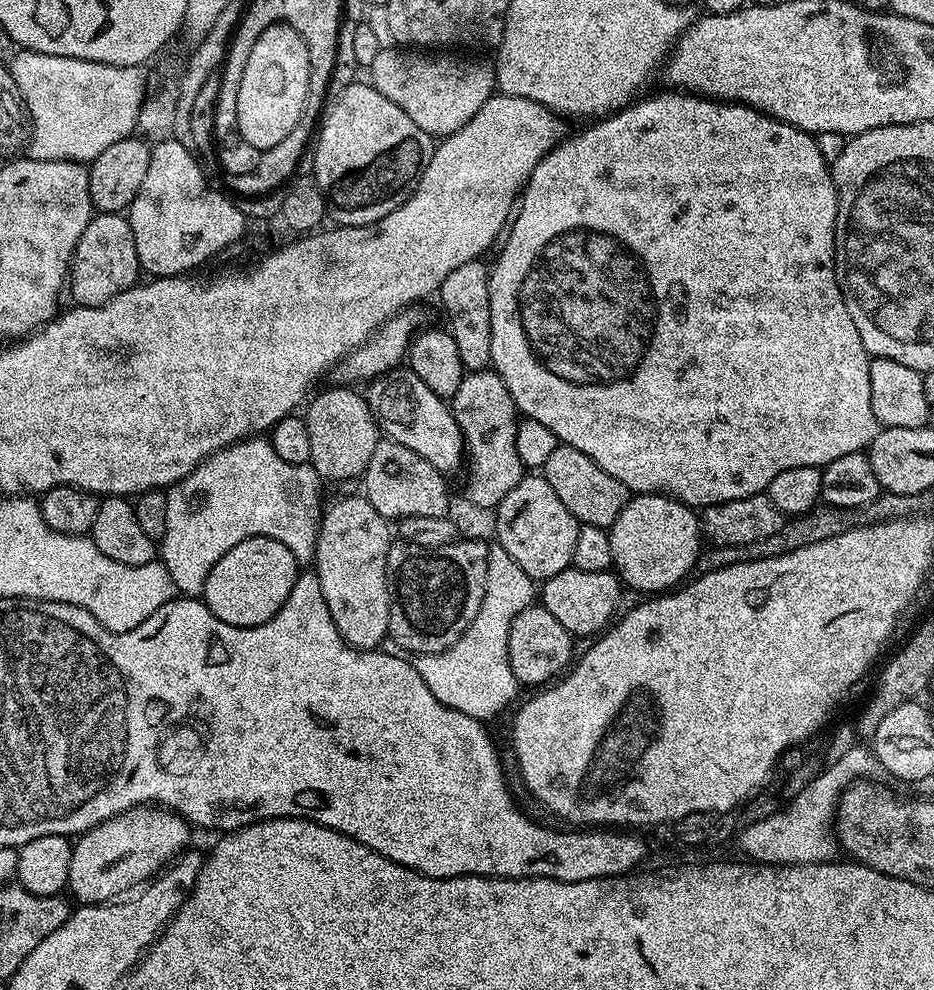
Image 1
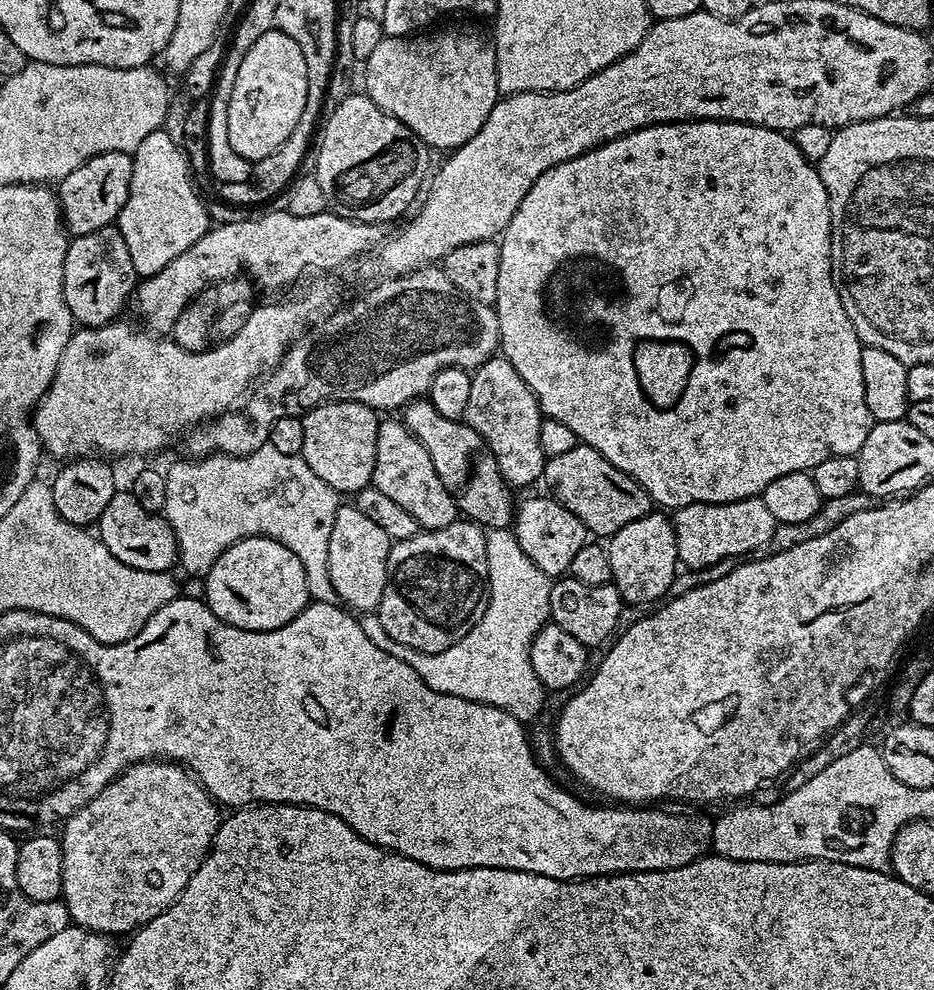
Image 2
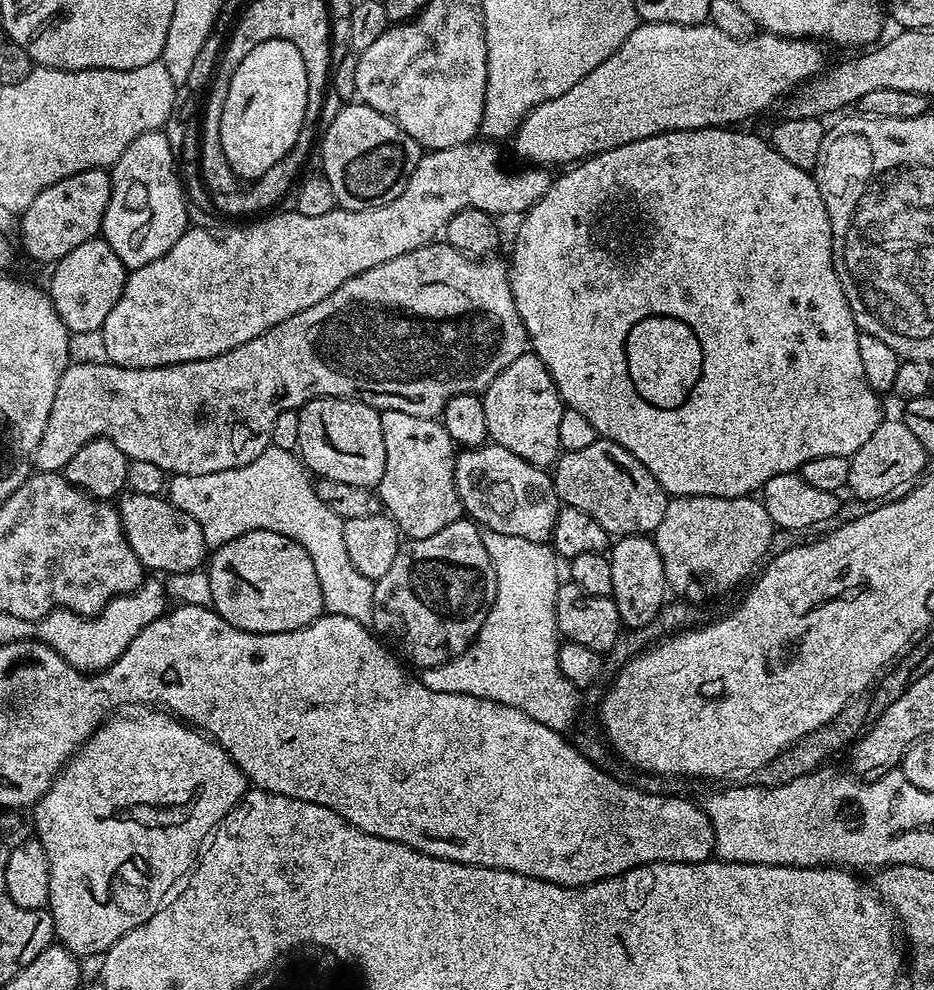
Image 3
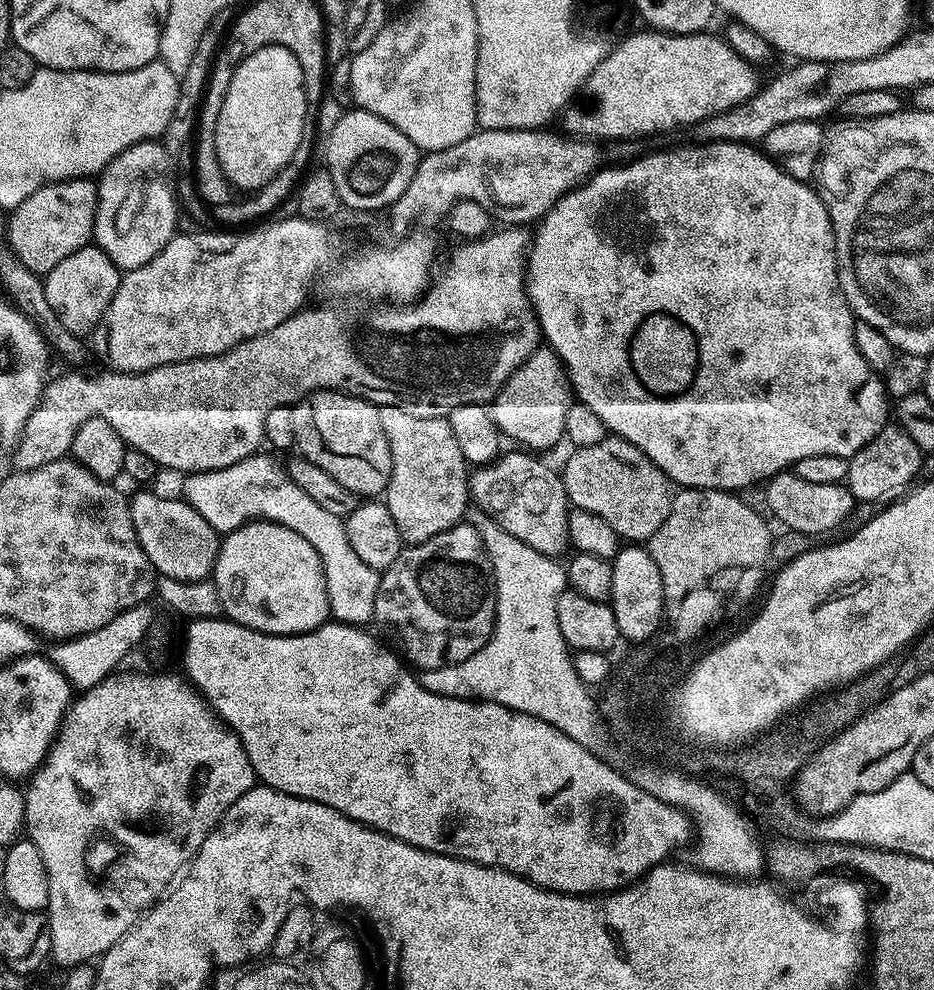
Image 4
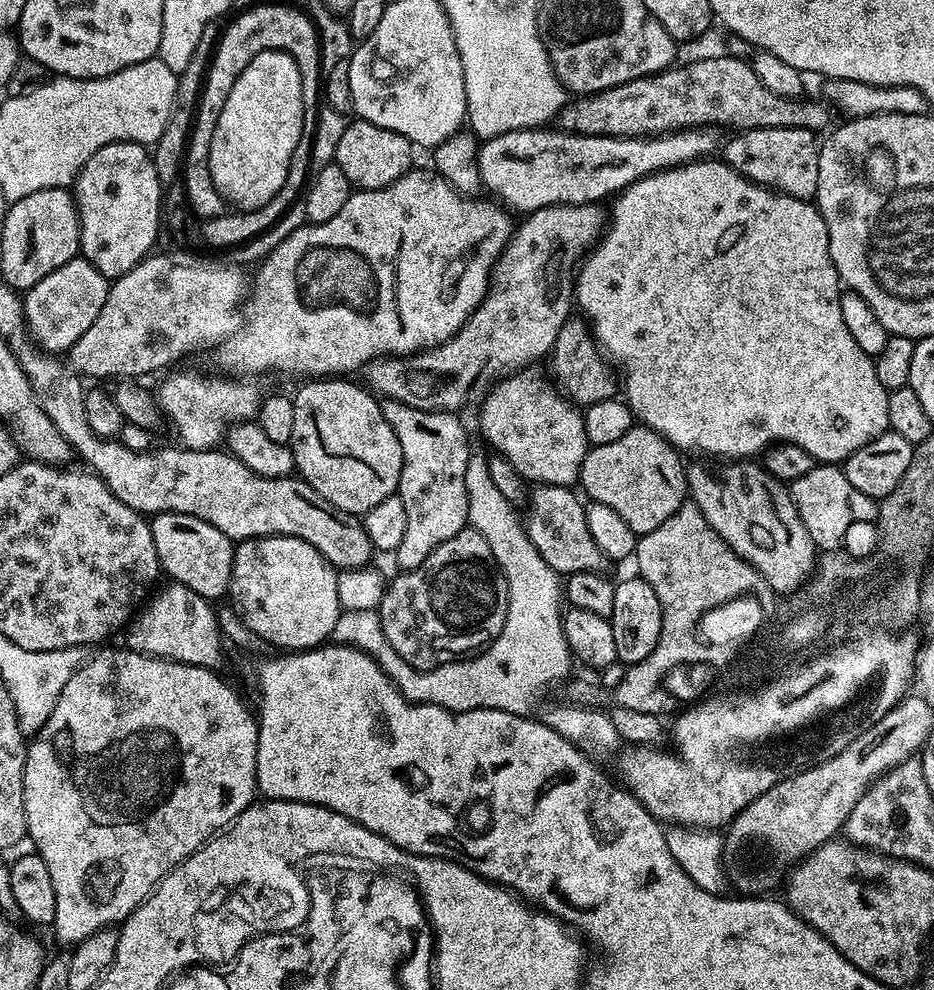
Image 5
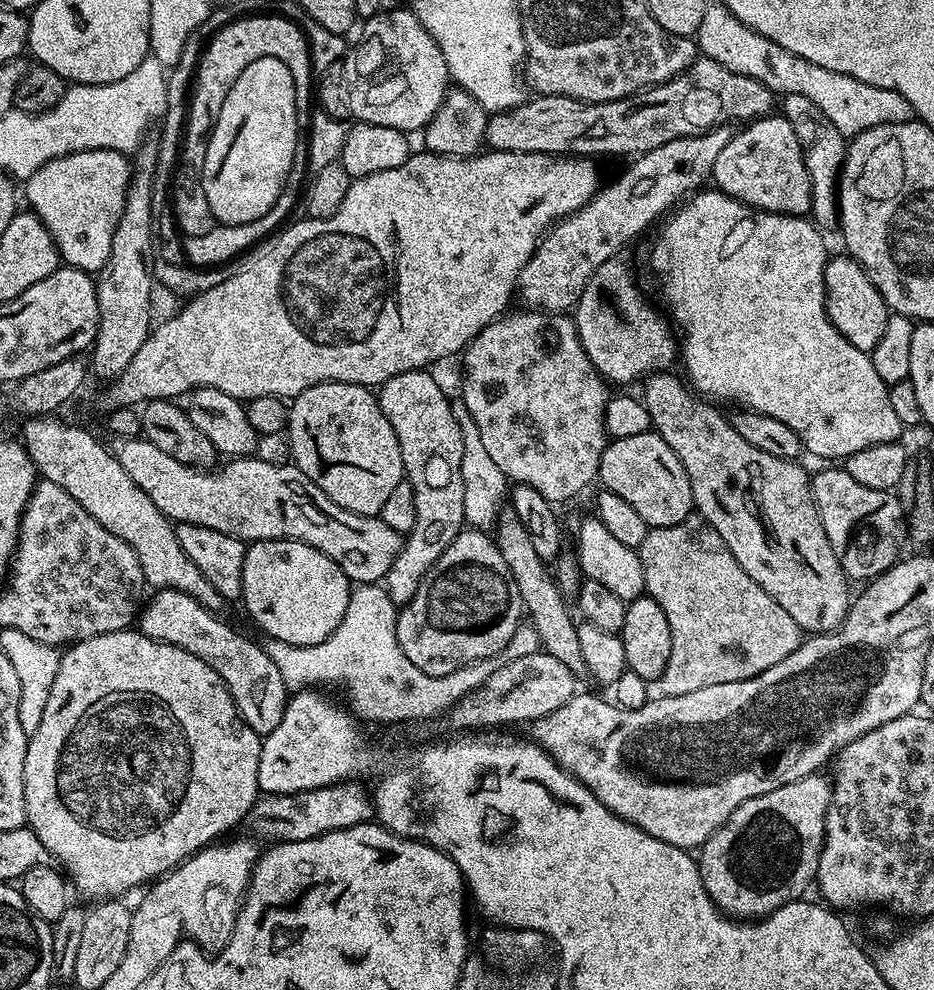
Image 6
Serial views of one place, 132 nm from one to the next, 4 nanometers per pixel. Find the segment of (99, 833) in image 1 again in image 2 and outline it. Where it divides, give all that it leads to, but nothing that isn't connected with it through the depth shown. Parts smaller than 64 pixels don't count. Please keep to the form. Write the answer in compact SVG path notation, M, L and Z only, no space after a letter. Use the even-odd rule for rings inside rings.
M157 758L146 760L139 764L132 764L124 769L94 799L86 802L86 806L82 806L73 816L69 816L67 820L63 821L62 828L64 828L64 833L59 833L58 839L62 850L62 886L64 887L62 899L64 905L68 908L69 921L73 925L88 928L92 932L103 932L105 934L125 932L125 934L131 934L146 922L150 922L158 914L162 914L169 904L179 898L186 885L190 882L192 875L200 868L200 864L213 847L216 830L220 826L221 819L222 812L216 801L208 795L204 785L187 767Z

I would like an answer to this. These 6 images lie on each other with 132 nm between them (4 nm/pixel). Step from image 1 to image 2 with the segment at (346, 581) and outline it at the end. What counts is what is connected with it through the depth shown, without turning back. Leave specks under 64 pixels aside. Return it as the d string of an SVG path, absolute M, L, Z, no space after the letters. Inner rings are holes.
M341 503L334 514L334 526L330 529L330 578L332 591L341 605L347 606L353 613L368 612L379 609L380 599L386 590L388 581L388 559L394 541L373 522L369 516L362 514L355 503Z

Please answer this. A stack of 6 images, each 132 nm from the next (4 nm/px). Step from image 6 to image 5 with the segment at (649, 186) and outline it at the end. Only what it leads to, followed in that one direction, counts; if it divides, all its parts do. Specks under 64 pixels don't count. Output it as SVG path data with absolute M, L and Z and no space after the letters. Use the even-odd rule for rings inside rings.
M551 204L527 213L492 267L484 300L458 332L436 348L414 352L411 356L381 356L370 361L362 369L363 383L377 397L431 412L456 414L463 404L479 401L486 385L535 365L539 356L547 357L558 338L558 330L570 318L568 311L574 308L574 273L606 227L606 212L602 209L600 204Z

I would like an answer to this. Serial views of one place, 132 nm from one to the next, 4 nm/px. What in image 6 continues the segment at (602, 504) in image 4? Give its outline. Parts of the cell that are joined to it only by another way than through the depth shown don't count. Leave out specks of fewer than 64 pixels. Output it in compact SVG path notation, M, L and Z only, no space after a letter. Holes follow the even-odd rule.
M655 430L633 434L631 438L609 439L600 459L598 480L604 483L601 484L603 491L618 494L618 498L630 502L649 528L678 526L687 516L693 515L690 478L686 478L678 454L666 446Z

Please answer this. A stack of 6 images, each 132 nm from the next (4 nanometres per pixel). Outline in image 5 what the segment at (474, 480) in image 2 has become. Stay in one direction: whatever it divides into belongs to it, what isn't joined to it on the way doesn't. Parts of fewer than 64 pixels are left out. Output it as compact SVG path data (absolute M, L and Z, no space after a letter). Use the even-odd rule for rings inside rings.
M553 484L533 487L527 501L528 513L523 513L522 516L524 529L534 542L538 554L546 558L546 562L556 573L604 572L610 562L604 557L602 550L598 550L594 538L590 538L590 530L586 530L585 505L580 504L581 497L576 497L572 491L571 487L563 488Z

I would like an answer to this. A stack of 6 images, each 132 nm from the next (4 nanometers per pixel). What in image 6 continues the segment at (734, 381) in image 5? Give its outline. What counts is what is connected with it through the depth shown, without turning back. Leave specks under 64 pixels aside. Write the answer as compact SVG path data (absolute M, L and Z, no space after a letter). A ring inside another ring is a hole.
M700 190L689 195L659 225L660 233L657 234L656 241L652 244L652 253L648 256L648 264L656 275L656 284L664 295L665 306L668 307L667 315L671 317L674 324L674 319L676 319L675 327L678 329L680 339L678 360L680 364L684 363L683 375L691 391L712 402L733 400L741 409L776 418L778 422L786 422L786 426L790 426L790 430L798 434L803 451L807 455L809 452L812 456L821 456L824 462L843 461L844 457L858 450L866 450L866 446L897 443L901 439L902 426L890 407L888 385L882 382L882 378L878 378L878 370L874 370L871 355L858 350L858 346L849 342L828 321L828 307L824 295L824 268L828 265L830 252L824 249L824 240L820 237L823 236L821 229L817 228L811 219L802 216L787 216L777 212L758 212L741 200L735 200L732 196L726 195L725 192L708 191Z

